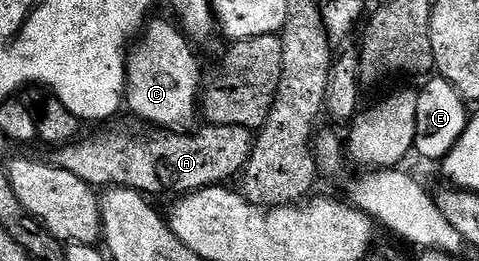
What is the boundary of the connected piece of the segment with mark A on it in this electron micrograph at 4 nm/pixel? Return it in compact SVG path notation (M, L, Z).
M203 126L194 132L162 128L103 130L92 138L83 136L59 146L54 151L53 162L93 187L125 186L129 190L138 190L144 196L157 193L159 182L167 189L179 190L178 193L184 195L203 190L206 186L230 183L230 178L238 179L247 167L256 135L240 126Z

